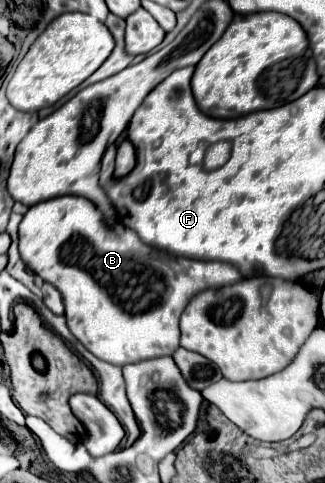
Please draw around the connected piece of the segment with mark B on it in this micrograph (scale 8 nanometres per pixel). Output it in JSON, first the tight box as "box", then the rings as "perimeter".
{"box":[19,195,241,367],"perimeter":[[[75,195],[55,197],[29,207],[19,223],[19,253],[33,273],[47,283],[57,285],[63,293],[67,325],[85,349],[95,357],[121,367],[127,363],[173,355],[173,351],[179,349],[179,317],[189,303],[189,297],[201,289],[225,287],[241,281],[241,271],[235,265],[175,257],[141,243],[129,227],[113,225],[113,229],[109,229],[101,211],[89,199]]]}

